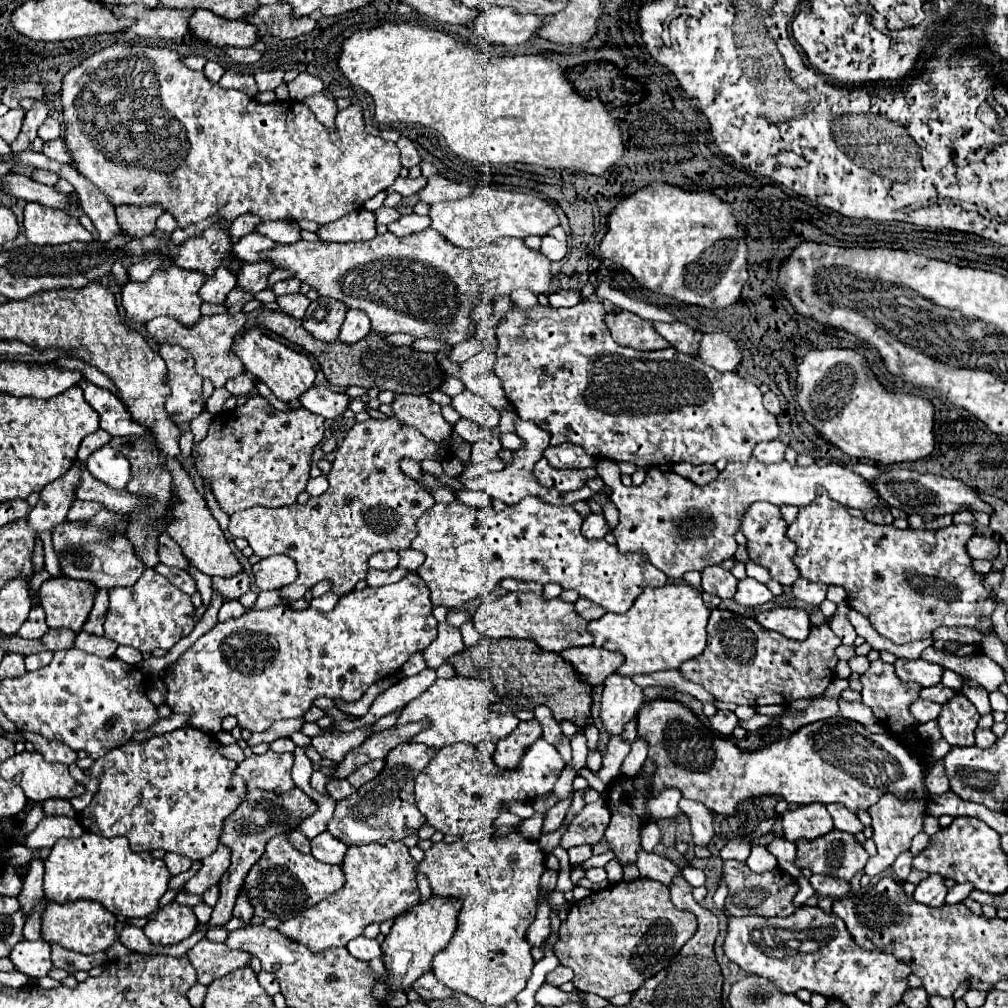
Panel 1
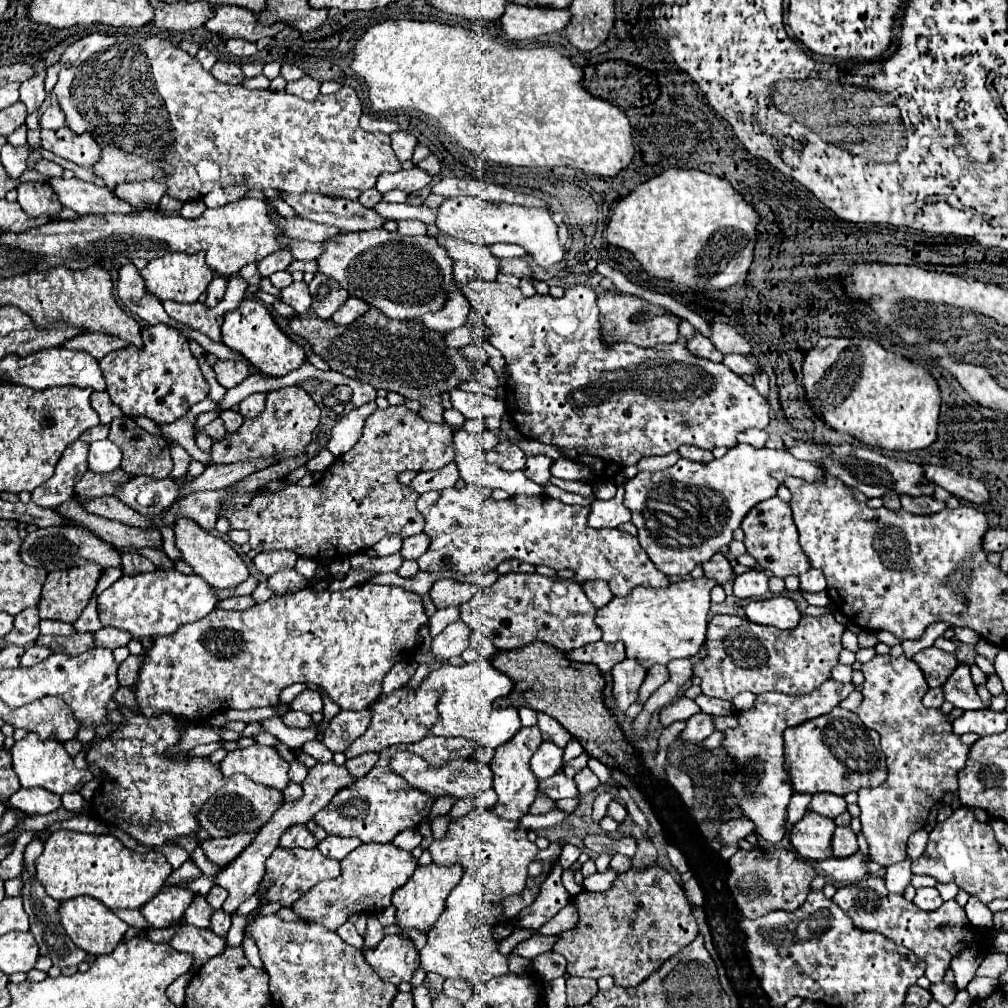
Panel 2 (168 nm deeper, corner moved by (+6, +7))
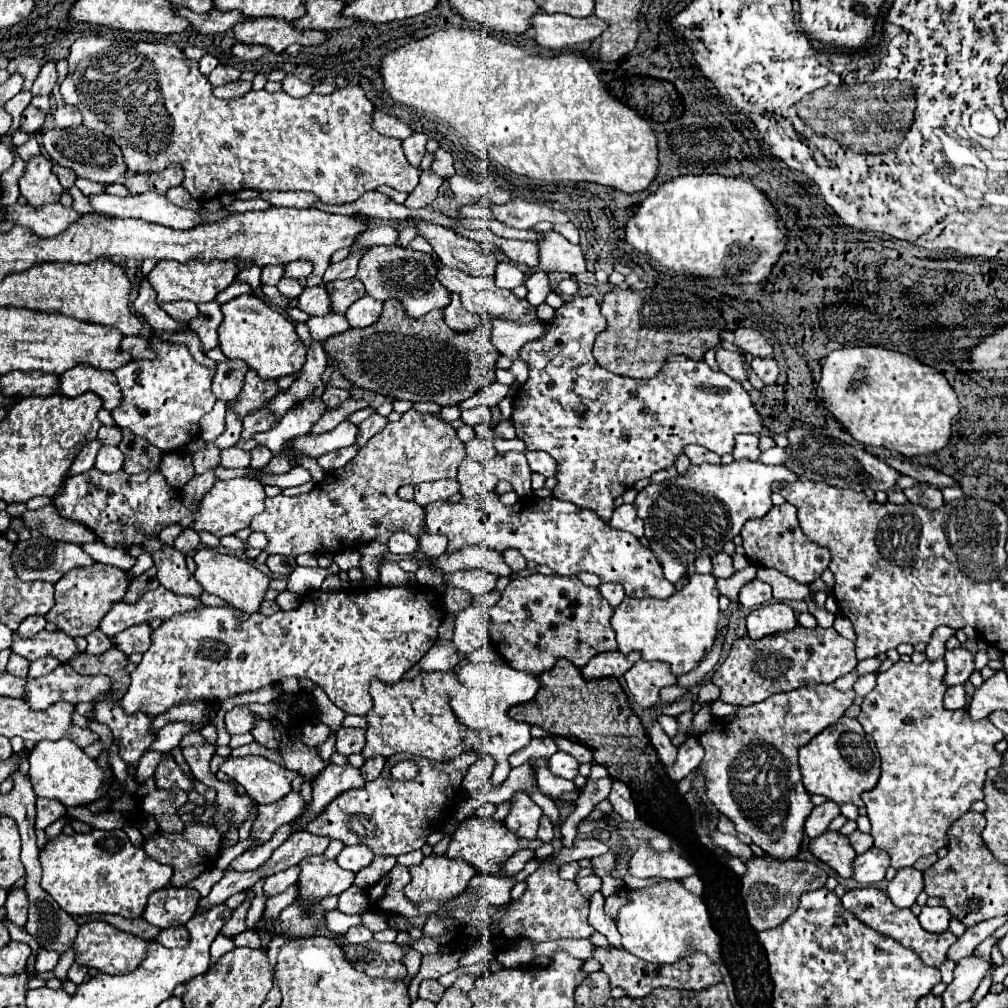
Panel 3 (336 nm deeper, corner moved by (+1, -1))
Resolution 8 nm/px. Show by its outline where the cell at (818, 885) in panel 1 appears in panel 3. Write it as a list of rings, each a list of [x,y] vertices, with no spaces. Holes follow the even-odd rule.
[[[870,848],[864,854],[854,858],[852,880],[864,886],[872,886],[884,880],[888,866],[890,866],[890,856],[878,848]]]

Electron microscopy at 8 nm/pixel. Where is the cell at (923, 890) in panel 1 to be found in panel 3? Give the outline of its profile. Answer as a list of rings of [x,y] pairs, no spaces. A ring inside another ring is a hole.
[[[922,906],[918,920],[920,920],[922,928],[928,932],[944,932],[950,922],[950,912],[944,906],[936,906],[936,908]]]

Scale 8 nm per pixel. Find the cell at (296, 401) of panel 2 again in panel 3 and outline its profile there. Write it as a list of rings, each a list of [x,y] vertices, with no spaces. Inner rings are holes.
[[[256,446],[254,450],[250,450],[250,464],[254,464],[256,468],[264,468],[272,458],[272,452],[266,446]]]

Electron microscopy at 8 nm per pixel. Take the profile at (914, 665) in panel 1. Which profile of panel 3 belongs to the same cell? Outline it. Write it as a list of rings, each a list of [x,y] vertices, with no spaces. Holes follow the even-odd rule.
[[[964,648],[946,650],[944,662],[946,662],[944,682],[948,688],[956,686],[956,684],[964,684],[970,678],[970,674],[974,672],[974,656]]]

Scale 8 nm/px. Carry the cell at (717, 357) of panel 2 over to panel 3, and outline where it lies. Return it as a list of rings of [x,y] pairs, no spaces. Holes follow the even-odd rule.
[[[716,348],[716,364],[722,372],[726,372],[730,378],[742,382],[746,378],[746,372],[742,368],[742,356],[738,352],[728,352],[722,348]]]

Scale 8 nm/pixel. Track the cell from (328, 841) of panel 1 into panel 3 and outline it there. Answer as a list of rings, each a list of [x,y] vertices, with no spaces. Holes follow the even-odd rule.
[[[346,846],[346,848],[338,854],[336,862],[338,862],[338,866],[342,866],[342,868],[346,868],[346,870],[358,872],[358,870],[362,870],[364,866],[368,866],[368,864],[372,862],[372,858],[374,858],[374,854],[372,854],[366,846]]]

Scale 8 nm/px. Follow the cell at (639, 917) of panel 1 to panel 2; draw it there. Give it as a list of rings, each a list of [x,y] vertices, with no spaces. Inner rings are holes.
[[[659,866],[643,870],[631,868],[623,872],[609,890],[583,890],[573,902],[579,910],[579,926],[561,932],[553,948],[557,954],[565,956],[569,976],[613,976],[617,986],[635,988],[699,934],[681,886]]]

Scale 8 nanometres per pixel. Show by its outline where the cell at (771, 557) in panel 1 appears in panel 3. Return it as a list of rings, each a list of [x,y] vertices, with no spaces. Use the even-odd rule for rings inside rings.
[[[782,504],[774,506],[766,516],[758,520],[746,522],[746,526],[740,532],[744,540],[744,550],[748,560],[754,566],[764,566],[764,568],[774,568],[790,578],[794,578],[800,584],[810,584],[820,578],[820,574],[828,568],[830,564],[830,554],[828,548],[818,546],[810,538],[806,538],[800,530],[796,510],[792,504]]]

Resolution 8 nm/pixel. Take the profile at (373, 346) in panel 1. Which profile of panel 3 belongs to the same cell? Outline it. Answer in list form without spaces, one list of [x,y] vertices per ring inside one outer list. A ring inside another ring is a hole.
[[[386,300],[384,312],[368,328],[350,328],[342,334],[326,338],[322,344],[324,352],[328,354],[330,362],[342,372],[346,380],[362,390],[370,390],[382,396],[390,396],[396,400],[410,400],[410,402],[436,402],[438,406],[460,404],[462,400],[470,398],[482,386],[488,386],[496,380],[496,358],[500,356],[490,340],[488,324],[480,324],[478,330],[472,332],[454,332],[446,326],[442,318],[442,310],[432,310],[430,314],[422,316],[420,320],[408,318],[402,312],[402,304],[398,300]]]

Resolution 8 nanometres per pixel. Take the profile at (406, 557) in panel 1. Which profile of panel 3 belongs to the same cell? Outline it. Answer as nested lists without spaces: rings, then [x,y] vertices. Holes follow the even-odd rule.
[[[426,532],[426,534],[420,536],[418,544],[420,544],[420,552],[424,552],[428,558],[438,558],[438,556],[444,554],[444,550],[448,546],[448,540],[440,534],[428,534]]]

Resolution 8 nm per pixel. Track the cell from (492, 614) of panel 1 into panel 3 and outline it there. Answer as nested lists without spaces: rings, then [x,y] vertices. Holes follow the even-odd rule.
[[[554,574],[514,576],[510,578],[510,584],[502,592],[500,602],[488,608],[488,614],[490,614],[490,644],[514,670],[540,674],[544,670],[550,670],[554,662],[560,658],[566,658],[574,666],[582,668],[592,656],[618,648],[614,640],[614,630],[610,626],[612,606],[598,594],[598,588],[588,588],[578,578],[560,578]]]

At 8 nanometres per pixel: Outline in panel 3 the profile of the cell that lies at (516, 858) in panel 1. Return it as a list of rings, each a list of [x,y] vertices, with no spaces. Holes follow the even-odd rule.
[[[472,816],[466,818],[460,828],[454,832],[450,846],[446,850],[448,858],[458,858],[468,862],[470,866],[476,868],[478,874],[486,874],[486,876],[496,876],[496,878],[510,878],[508,874],[502,874],[504,870],[504,862],[514,856],[520,850],[520,838],[518,834],[514,834],[510,828],[506,828],[502,822],[492,820],[492,818],[480,818],[480,816]]]

